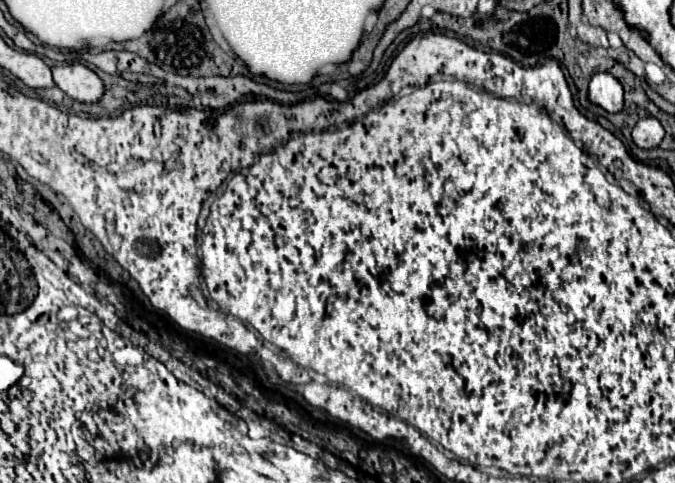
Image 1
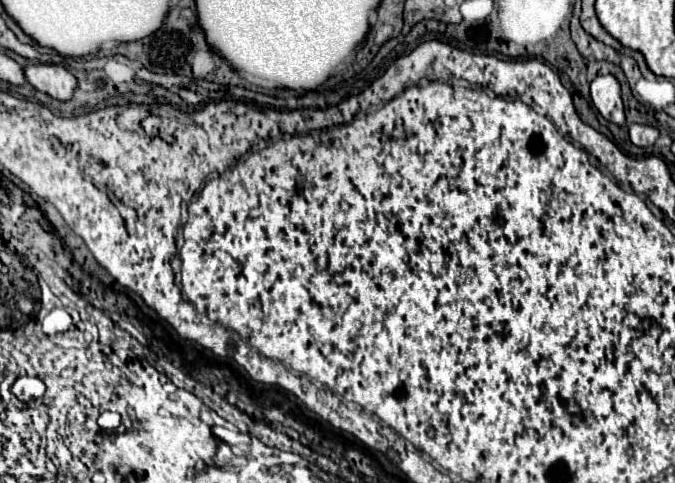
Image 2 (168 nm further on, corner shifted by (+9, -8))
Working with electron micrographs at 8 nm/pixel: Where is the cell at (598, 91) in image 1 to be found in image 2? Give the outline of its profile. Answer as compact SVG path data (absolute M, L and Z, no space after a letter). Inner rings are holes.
M597 76L591 82L591 100L599 114L615 124L625 124L625 106L621 100L621 86L615 76Z

